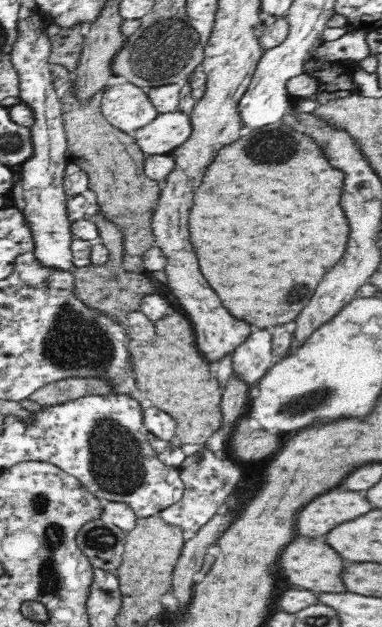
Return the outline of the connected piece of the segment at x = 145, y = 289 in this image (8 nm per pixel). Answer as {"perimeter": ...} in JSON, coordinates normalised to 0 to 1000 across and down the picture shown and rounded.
{"perimeter":[[[257,337],[241,349],[259,368],[259,386],[283,396],[285,415],[275,421],[246,423],[238,419],[217,427],[199,427],[188,434],[188,440],[196,442],[194,467],[204,478],[220,480],[225,488],[236,488],[238,493],[251,493],[270,502],[325,517],[332,504],[346,496],[366,496],[374,474],[401,469],[403,464],[419,464],[419,458],[403,455],[387,435],[327,434],[319,429],[325,376],[317,365],[304,357],[283,352],[264,341],[264,337]]]}

